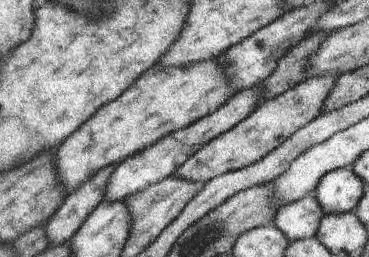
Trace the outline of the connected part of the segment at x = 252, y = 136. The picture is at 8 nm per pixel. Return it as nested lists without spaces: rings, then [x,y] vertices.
[[[337,73],[307,78],[277,98],[264,100],[239,124],[225,134],[218,136],[192,154],[173,174],[176,179],[190,183],[208,183],[219,175],[236,171],[261,160],[273,149],[284,143],[296,130],[309,124],[322,114],[321,107],[332,91]]]

